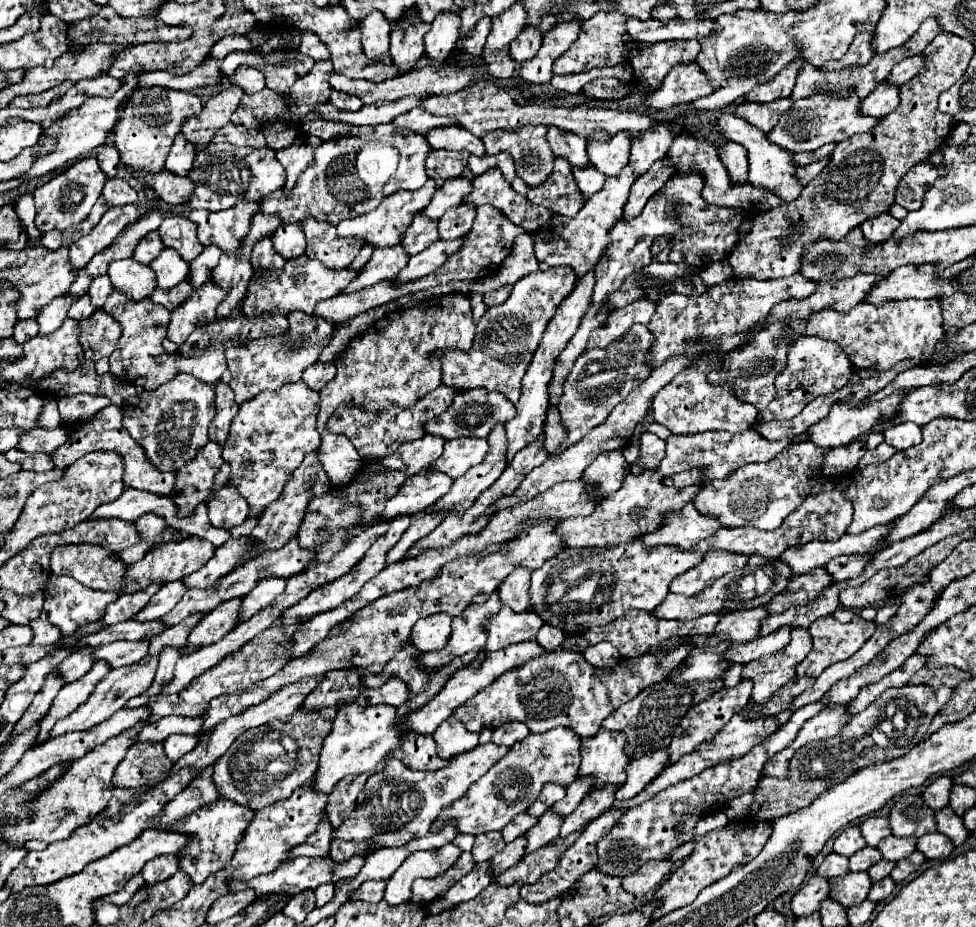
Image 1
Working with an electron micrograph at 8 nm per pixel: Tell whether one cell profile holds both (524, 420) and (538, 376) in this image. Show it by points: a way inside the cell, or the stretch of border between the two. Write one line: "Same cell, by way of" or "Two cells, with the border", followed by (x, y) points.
Same cell, by way of (534, 398)

